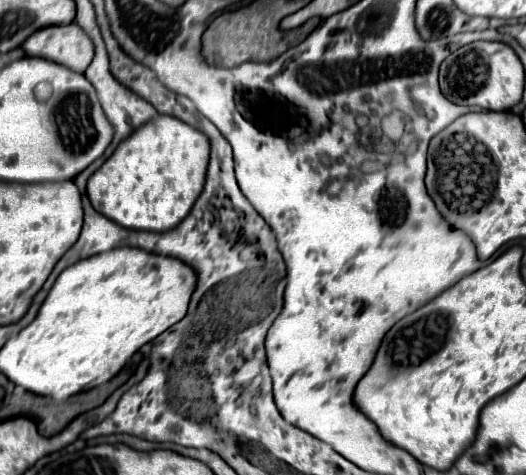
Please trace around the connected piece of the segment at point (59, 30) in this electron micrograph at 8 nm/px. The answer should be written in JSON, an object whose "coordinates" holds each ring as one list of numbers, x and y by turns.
{"coordinates":[[76,24,42,28,34,32,22,48,26,56,52,60,74,72,86,72,94,58,94,42]]}

